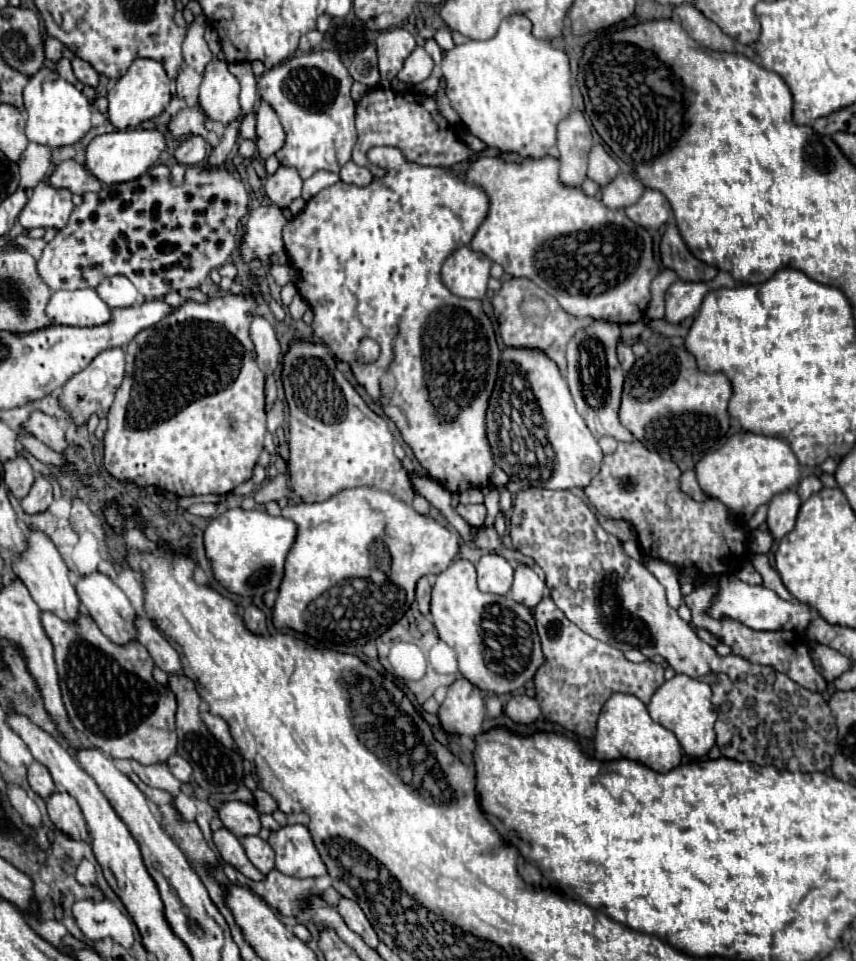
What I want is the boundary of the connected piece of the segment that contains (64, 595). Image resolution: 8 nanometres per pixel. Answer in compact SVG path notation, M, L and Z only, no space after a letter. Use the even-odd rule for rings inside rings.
M31 530L29 548L25 550L25 554L17 556L13 570L21 578L21 582L27 586L31 598L37 602L37 606L43 612L53 612L55 616L59 616L61 620L65 620L69 624L77 622L81 602L75 592L75 586L69 580L69 570L61 558L61 554L57 554L57 548L53 546L53 542L49 542L49 538L41 538L41 534L37 534L37 530Z

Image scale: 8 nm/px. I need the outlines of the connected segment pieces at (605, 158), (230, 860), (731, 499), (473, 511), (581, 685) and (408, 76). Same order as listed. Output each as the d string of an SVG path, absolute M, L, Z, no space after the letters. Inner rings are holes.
M595 144L589 154L589 172L587 176L599 186L607 186L619 174L619 164L605 152L601 144Z
M219 828L219 830L213 832L213 840L215 840L215 846L219 848L223 860L225 860L227 864L235 866L243 876L247 876L247 878L251 878L251 880L261 880L261 878L265 878L265 876L249 862L249 858L247 858L247 854L245 854L239 838L237 838L233 832L229 832L227 828Z
M739 432L733 434L719 450L699 460L695 472L703 492L729 506L737 520L749 520L761 504L767 504L775 494L781 494L799 482L801 464L785 440Z
M457 504L457 512L473 526L481 526L485 520L485 506L483 504Z
M545 596L533 608L533 616L537 620L543 654L547 658L547 662L535 674L535 698L549 722L561 724L563 728L579 736L593 738L601 706L611 694L633 694L643 704L647 704L655 690L665 682L661 664L655 664L651 660L645 660L641 664L629 662L621 650L591 638L579 626L569 622L565 614L555 606L551 596Z
M417 46L417 48L413 50L413 54L405 60L405 66L403 66L401 72L397 74L397 78L399 78L401 82L407 82L407 84L419 84L419 82L423 82L425 78L429 78L433 66L435 66L435 64L433 64L431 56L429 56L421 46Z

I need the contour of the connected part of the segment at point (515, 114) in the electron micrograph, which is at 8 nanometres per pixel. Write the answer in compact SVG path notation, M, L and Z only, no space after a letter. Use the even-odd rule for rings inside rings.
M523 14L505 18L497 34L489 40L467 40L443 52L441 72L445 80L445 94L451 108L461 116L461 122L473 136L491 148L515 152L523 158L543 158L555 146L557 122L571 110L571 66L563 50L555 48L549 40L539 40L531 34L531 22Z

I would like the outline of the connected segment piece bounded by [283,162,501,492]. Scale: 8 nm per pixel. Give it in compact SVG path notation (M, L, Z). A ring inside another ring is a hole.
M405 162L405 166L387 172L383 178L375 178L369 186L337 182L323 188L283 230L285 252L289 254L291 266L301 274L301 278L297 278L297 290L315 312L315 336L325 344L329 342L331 352L351 364L357 382L369 388L373 400L397 422L403 440L411 446L421 466L449 492L487 486L495 466L489 444L485 442L485 406L497 378L501 352L493 326L481 310L481 302L459 298L441 282L441 264L457 246L471 242L487 212L489 196L481 186L465 182L449 168ZM363 338L373 338L381 346L381 358L373 364L353 362ZM395 340L417 340L417 352L407 350L407 360L395 362ZM387 372L395 376L391 394L381 388L381 380Z

